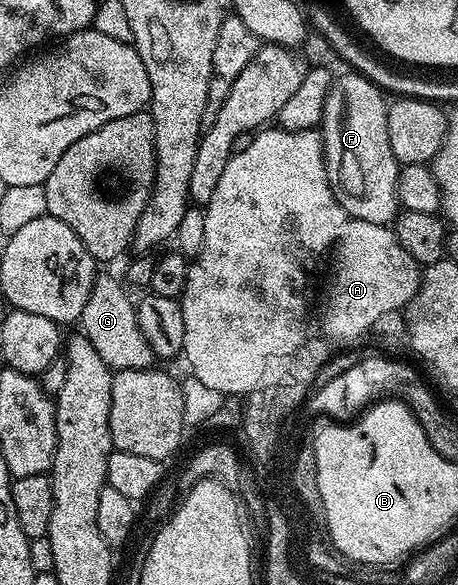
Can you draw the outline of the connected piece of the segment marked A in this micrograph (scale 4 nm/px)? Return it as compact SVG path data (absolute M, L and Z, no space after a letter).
M351 219L336 238L330 259L331 284L323 303L323 331L339 343L366 336L383 314L403 311L419 288L420 263L405 251L385 223Z

